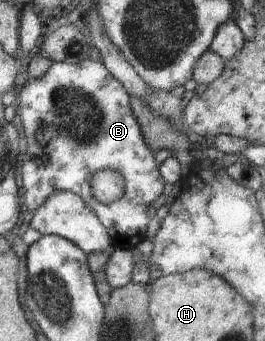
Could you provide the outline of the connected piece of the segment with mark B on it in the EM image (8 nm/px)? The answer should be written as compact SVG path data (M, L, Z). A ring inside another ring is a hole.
M86 59L75 65L55 62L41 77L31 77L18 95L19 104L16 109L27 139L24 162L21 165L22 192L20 197L24 210L34 212L42 207L47 202L47 198L56 191L72 191L81 196L82 200L85 200L86 204L99 216L116 246L131 251L138 248L138 244L144 242L146 238L148 210L166 190L166 182L161 175L156 152L147 143L143 129L135 117L131 105L132 96L127 88L102 61ZM42 125L54 125L58 129L57 137L46 146L42 146L35 135ZM107 168L120 171L126 181L124 196L111 205L101 203L94 196L91 187L94 174Z

